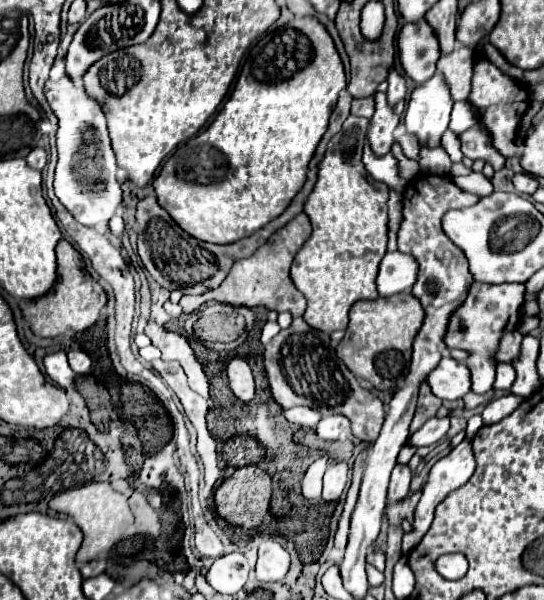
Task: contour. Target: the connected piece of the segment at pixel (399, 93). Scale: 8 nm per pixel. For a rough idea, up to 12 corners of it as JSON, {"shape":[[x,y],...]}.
{"shape":[[390,71],[386,95],[394,107],[406,95],[406,79]]}

